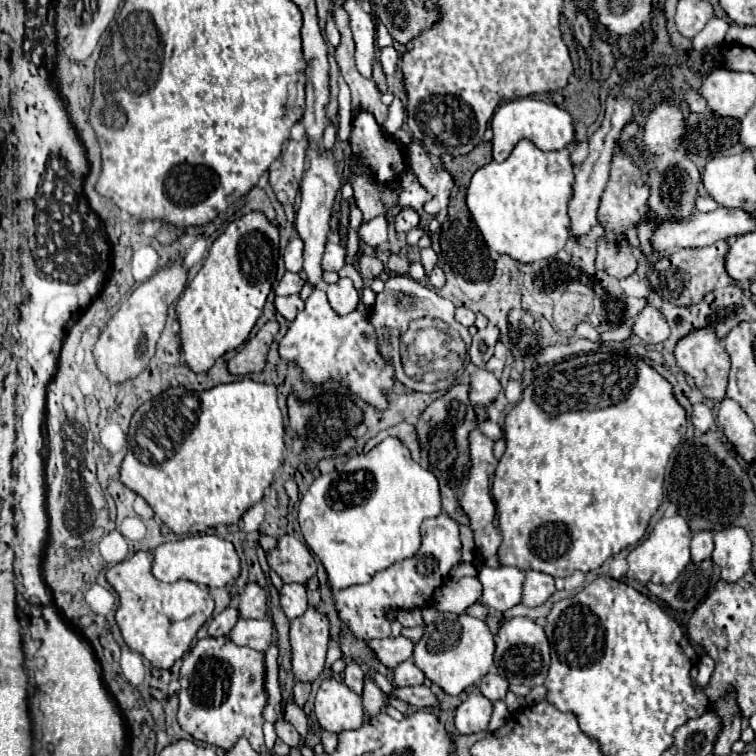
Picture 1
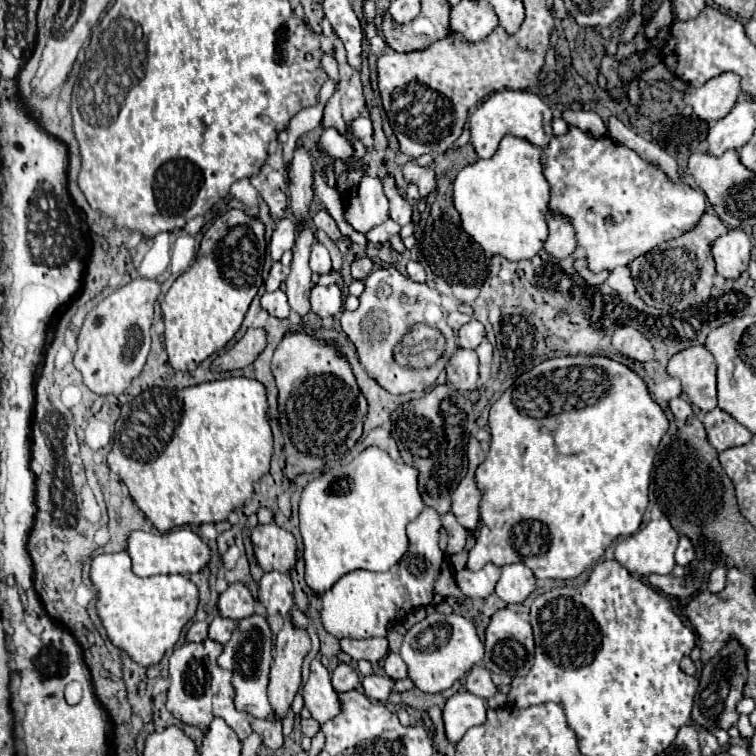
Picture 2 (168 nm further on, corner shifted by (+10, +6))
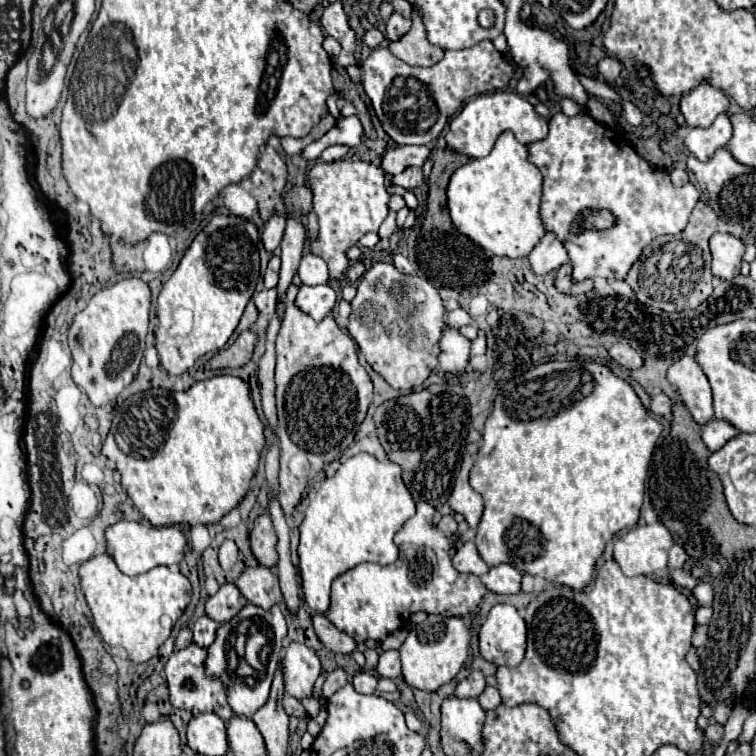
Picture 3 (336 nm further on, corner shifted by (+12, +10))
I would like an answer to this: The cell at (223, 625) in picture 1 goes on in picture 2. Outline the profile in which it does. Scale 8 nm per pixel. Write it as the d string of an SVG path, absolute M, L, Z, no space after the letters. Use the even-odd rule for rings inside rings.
M204 620L204 622L194 622L190 628L188 628L188 632L186 632L186 640L188 642L202 642L202 640L206 640L208 638L208 622Z

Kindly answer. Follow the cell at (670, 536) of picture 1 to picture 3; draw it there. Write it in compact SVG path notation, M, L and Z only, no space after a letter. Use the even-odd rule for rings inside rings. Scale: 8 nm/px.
M662 522L636 526L614 542L614 560L630 578L652 576L666 568L672 544L670 530Z

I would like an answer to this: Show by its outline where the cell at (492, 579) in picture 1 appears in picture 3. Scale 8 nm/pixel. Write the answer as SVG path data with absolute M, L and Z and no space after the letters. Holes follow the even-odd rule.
M474 540L464 542L462 546L456 548L452 564L458 572L468 572L468 574L476 574L476 576L488 572L488 566L484 564L484 560L480 560L480 554L476 552Z

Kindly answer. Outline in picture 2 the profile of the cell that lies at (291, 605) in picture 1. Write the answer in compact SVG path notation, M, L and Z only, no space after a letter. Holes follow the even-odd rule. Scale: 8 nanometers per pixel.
M266 572L260 580L258 600L266 608L268 616L288 616L294 606L294 586L288 574Z

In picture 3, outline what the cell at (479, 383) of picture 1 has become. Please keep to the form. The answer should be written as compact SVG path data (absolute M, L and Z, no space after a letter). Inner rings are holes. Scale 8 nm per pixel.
M444 328L440 338L440 354L438 362L444 372L452 374L464 374L470 358L470 342L456 330L456 328Z

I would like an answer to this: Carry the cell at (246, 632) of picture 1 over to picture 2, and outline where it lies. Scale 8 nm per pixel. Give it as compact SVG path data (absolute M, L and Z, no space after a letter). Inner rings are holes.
M216 616L212 622L210 622L210 638L212 640L218 640L220 644L226 644L230 640L230 632L234 632L234 628L238 626L236 620L230 620L230 618L222 618L222 616Z

